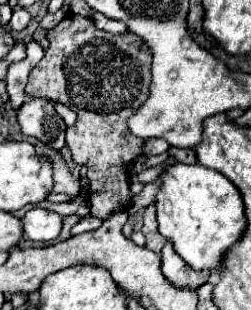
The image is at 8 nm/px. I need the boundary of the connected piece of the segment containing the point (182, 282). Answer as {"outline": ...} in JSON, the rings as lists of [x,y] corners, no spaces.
{"outline":[[[167,242],[161,250],[161,260],[163,260],[163,274],[169,282],[177,286],[189,286],[189,288],[199,288],[209,280],[207,270],[193,270],[173,248],[171,242]]]}

